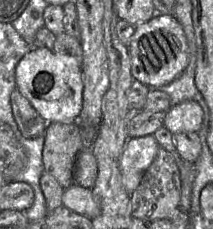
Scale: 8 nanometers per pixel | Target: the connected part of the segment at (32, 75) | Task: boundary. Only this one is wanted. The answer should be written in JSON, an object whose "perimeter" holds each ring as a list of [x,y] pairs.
{"perimeter":[[[32,48],[17,64],[16,87],[46,122],[77,123],[83,106],[82,63],[47,48]]]}

